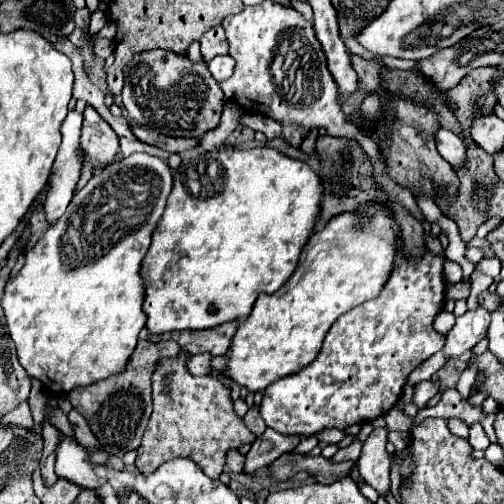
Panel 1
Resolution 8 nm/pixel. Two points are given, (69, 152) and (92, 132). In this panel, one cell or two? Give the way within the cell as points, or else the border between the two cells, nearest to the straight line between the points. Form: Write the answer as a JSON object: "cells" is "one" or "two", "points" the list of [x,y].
{"cells":"two","points":[[75,194],[75,190],[80,180],[82,170],[83,155],[82,151],[80,151],[80,137],[84,120],[84,114]]}

